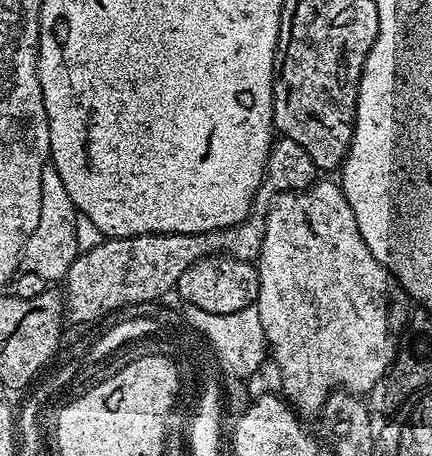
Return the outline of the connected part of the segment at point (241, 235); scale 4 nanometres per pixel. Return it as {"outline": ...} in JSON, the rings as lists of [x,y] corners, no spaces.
{"outline":[[[284,137],[274,138],[256,202],[242,223],[194,235],[147,234],[126,239],[105,239],[95,249],[78,254],[63,280],[64,314],[68,322],[93,323],[121,306],[160,300],[160,295],[168,291],[170,294],[176,288],[183,269],[191,269],[195,261],[208,255],[230,255],[239,261],[253,263],[261,256],[263,249],[266,204],[274,195],[281,195],[285,191],[306,191],[318,179],[315,161],[311,161],[303,145]]]}

